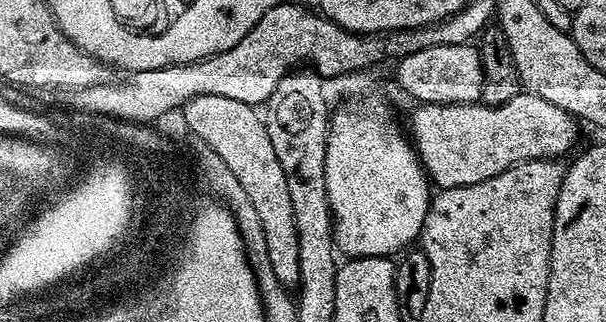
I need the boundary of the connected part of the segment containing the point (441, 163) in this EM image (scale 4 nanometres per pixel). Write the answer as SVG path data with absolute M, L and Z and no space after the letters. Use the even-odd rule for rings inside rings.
M523 91L516 99L500 103L500 107L475 103L419 104L417 108L410 117L408 133L426 176L438 189L484 183L484 179L492 179L492 175L525 161L562 159L578 141L580 125L576 118L535 93Z

